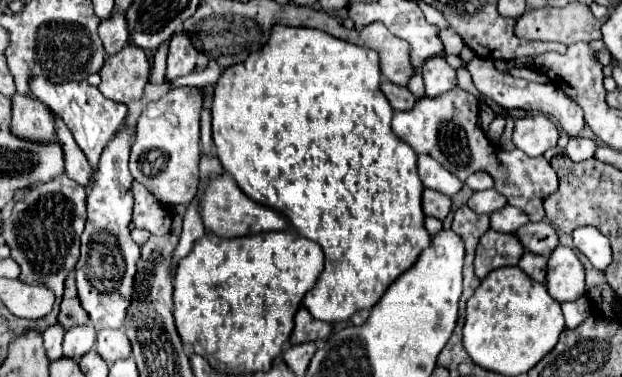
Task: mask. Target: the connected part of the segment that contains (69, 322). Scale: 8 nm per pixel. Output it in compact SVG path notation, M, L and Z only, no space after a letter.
M70 275L68 281L66 281L64 299L62 299L62 303L60 303L58 321L60 321L64 327L74 327L74 325L88 323L88 313L84 313L84 309L80 307L80 301L78 301L78 295L76 295L74 275Z

